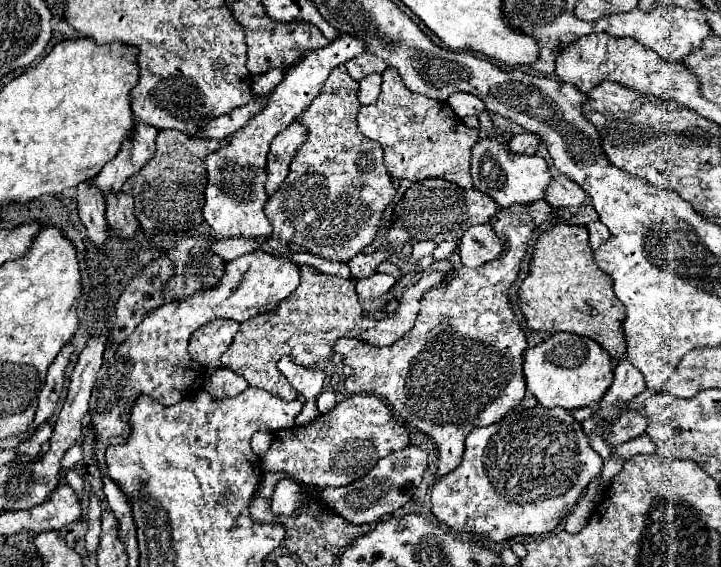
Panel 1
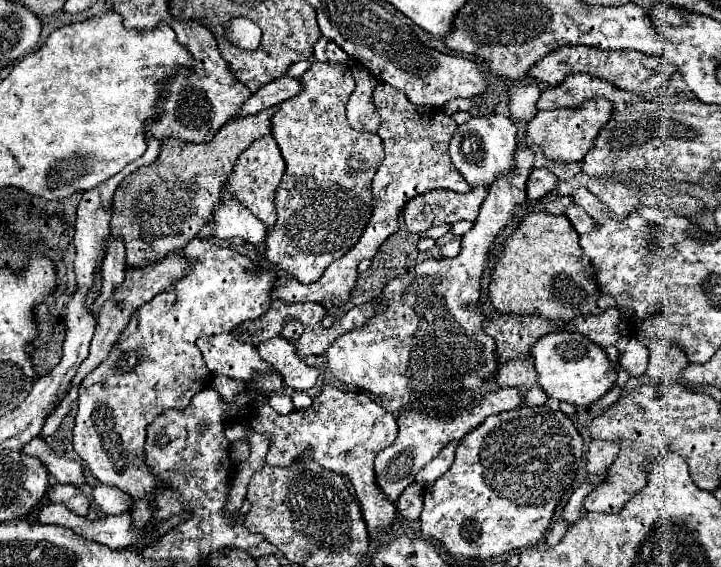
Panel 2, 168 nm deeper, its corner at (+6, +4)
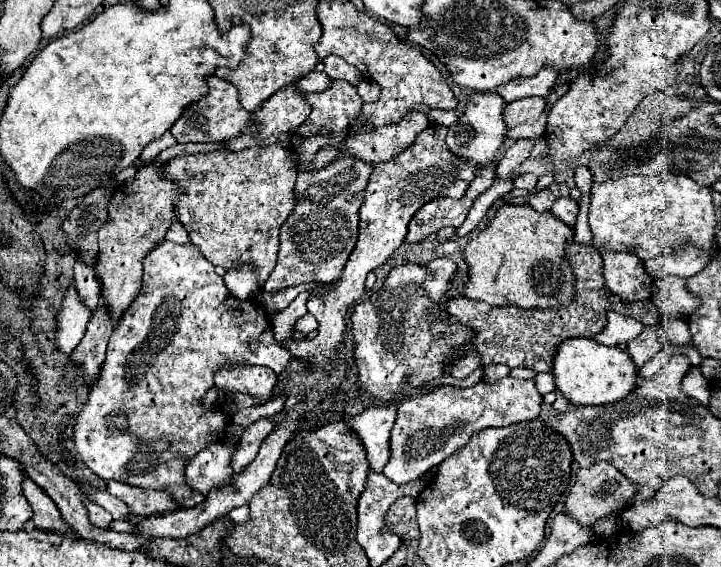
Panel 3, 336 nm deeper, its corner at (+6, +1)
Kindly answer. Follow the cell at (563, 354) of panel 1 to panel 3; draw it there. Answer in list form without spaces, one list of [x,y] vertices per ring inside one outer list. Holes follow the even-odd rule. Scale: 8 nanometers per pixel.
[[[568,339],[562,343],[552,361],[552,375],[558,391],[574,405],[606,405],[624,399],[636,389],[638,369],[632,357],[620,347],[608,347],[594,339]]]

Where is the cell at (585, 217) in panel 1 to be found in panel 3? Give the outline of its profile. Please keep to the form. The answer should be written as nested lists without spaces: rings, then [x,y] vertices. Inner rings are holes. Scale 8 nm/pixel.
[[[542,189],[540,193],[536,195],[530,195],[528,203],[536,209],[536,211],[550,211],[552,209],[552,203],[554,203],[554,195],[548,191],[548,189]]]

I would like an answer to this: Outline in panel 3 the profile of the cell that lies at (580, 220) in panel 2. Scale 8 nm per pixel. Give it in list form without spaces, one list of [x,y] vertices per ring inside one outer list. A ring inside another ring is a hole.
[[[558,197],[556,203],[552,205],[552,213],[556,217],[560,217],[560,221],[564,221],[566,225],[574,227],[576,213],[578,213],[578,203],[572,197]]]

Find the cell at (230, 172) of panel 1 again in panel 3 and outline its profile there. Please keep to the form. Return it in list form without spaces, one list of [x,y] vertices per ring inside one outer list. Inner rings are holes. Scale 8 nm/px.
[[[250,265],[226,271],[224,283],[236,299],[254,299],[260,293],[260,287],[256,285],[256,271]]]

